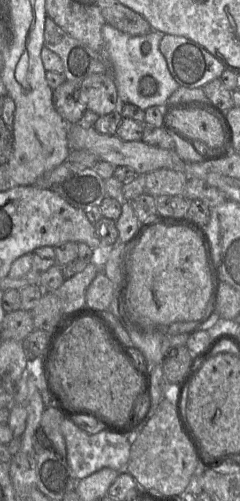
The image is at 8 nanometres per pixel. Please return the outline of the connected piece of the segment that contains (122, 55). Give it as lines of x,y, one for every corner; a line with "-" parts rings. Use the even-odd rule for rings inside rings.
108,23
103,25
102,37
105,56
110,64
110,73
117,87
120,104
134,104
144,111
152,106
165,108
169,97
180,87
169,72
165,57
159,49
160,41
164,35
163,32
152,31
142,36
131,36
-
146,75
152,76
157,81
157,91
150,96
143,96
139,92
139,82

